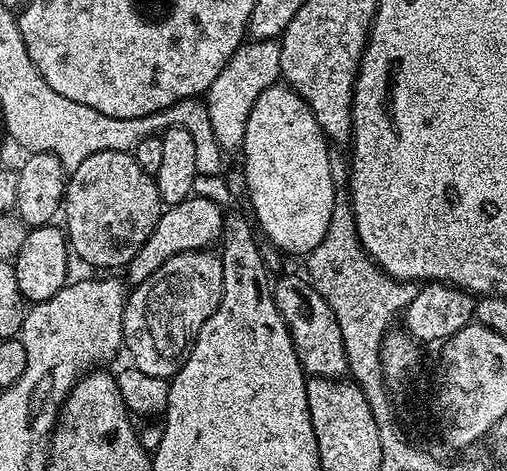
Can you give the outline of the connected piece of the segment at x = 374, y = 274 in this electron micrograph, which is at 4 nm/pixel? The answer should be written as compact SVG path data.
M344 199L337 200L330 215L330 227L326 227L322 243L318 243L318 247L307 254L306 261L307 280L311 281L318 295L322 295L326 303L330 303L330 309L334 311L341 328L351 378L359 386L372 385L372 381L383 381L381 343L394 323L394 317L397 318L411 302L413 290L381 271L372 262L358 239L351 204Z

